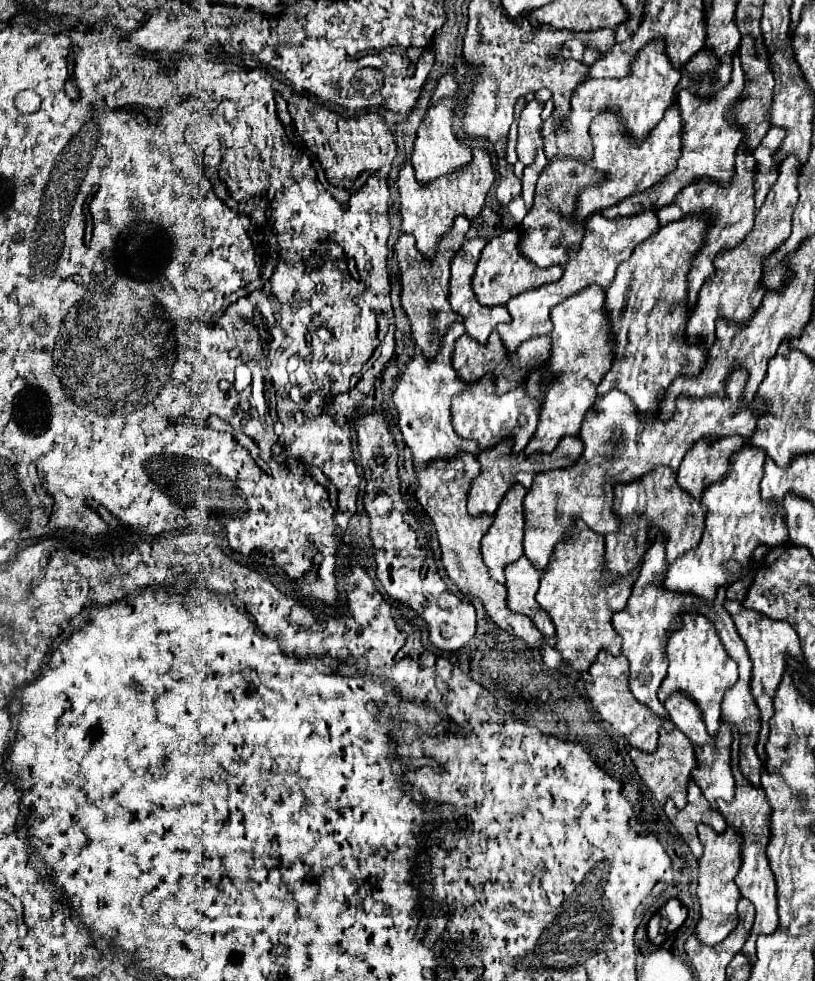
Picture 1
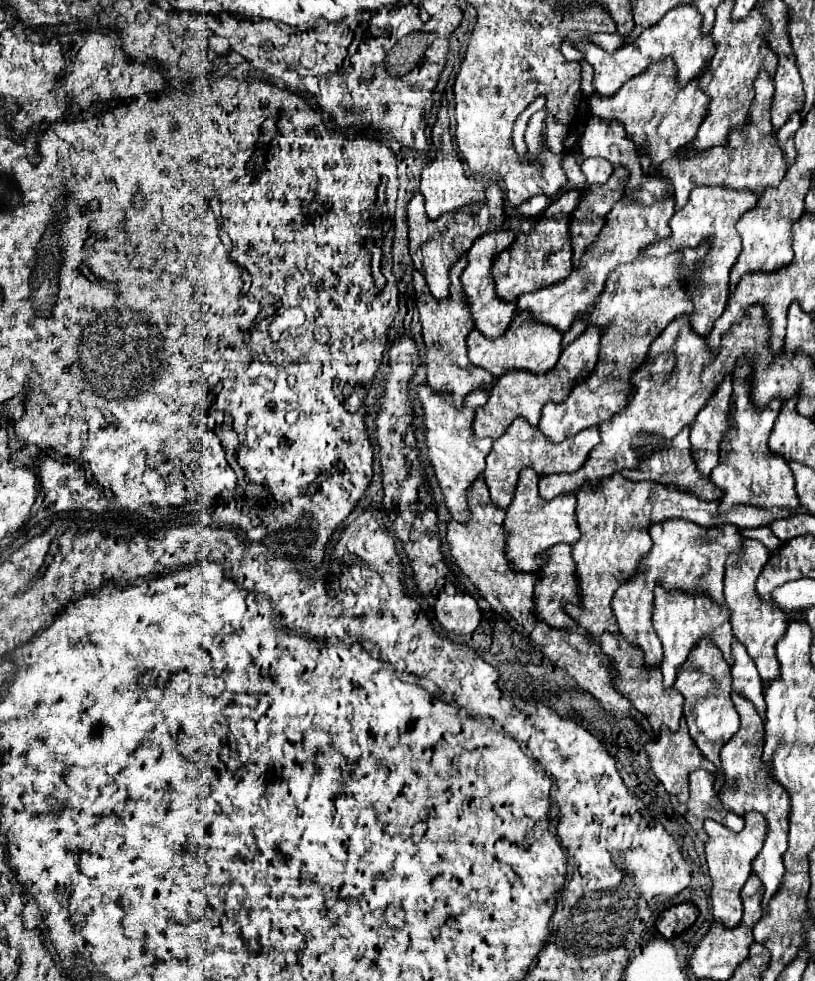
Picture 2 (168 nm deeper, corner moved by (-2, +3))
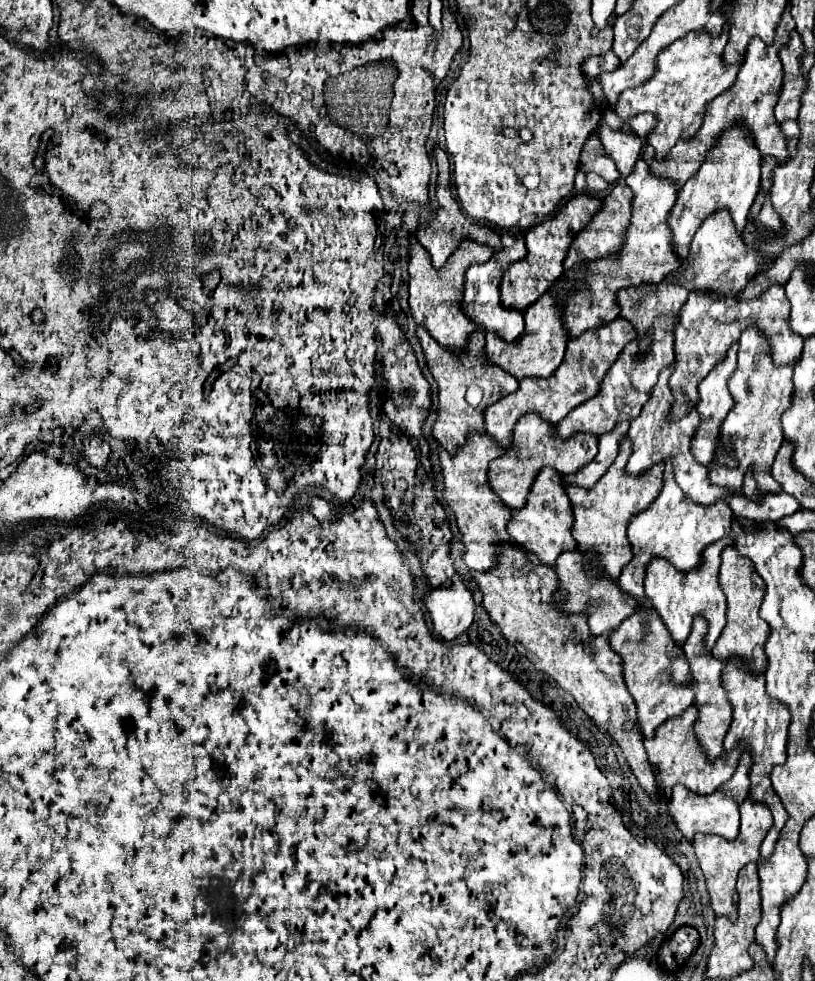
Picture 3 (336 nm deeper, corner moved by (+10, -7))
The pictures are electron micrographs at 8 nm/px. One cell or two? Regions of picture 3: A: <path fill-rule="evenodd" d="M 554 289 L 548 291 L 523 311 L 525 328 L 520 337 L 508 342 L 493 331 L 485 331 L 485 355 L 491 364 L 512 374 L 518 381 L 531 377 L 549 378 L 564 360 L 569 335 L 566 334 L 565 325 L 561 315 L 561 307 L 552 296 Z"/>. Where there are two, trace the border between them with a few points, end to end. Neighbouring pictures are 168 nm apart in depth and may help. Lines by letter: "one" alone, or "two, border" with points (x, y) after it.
A: one

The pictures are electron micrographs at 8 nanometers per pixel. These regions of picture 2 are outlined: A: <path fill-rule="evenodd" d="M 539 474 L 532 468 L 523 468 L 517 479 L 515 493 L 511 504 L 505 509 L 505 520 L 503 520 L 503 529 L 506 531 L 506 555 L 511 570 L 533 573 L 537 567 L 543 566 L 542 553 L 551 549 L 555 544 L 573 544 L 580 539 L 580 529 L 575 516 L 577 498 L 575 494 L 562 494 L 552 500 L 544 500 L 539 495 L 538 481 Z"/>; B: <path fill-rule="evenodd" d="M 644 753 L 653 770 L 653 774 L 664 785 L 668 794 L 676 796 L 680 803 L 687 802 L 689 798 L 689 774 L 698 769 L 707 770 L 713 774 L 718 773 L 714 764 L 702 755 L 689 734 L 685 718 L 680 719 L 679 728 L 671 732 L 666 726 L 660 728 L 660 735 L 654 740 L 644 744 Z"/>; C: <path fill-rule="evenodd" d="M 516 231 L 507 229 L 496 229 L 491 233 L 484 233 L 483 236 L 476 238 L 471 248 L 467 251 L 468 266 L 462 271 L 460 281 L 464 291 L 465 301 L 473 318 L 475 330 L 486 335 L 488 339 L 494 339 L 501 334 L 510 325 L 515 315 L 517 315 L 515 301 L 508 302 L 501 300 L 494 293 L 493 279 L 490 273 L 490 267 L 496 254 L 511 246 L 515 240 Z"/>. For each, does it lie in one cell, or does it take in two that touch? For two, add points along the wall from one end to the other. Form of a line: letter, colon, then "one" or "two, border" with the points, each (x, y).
A: one
B: one
C: one

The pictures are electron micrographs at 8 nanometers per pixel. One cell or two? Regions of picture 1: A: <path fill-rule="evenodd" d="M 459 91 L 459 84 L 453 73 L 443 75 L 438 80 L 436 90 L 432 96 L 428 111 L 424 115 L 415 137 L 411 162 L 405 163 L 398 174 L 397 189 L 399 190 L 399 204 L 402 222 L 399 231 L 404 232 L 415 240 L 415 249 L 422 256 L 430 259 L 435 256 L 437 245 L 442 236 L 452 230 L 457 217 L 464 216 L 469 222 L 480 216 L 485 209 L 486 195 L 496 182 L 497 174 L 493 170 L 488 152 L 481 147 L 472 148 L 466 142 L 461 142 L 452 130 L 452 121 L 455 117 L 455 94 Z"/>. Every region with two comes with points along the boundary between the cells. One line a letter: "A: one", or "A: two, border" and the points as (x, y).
A: two, border (471, 149), (472, 157), (468, 164), (425, 184), (420, 183), (415, 178), (411, 162)

